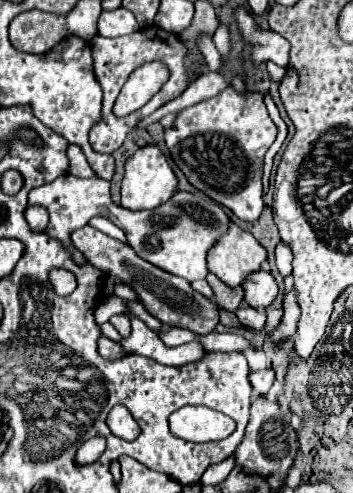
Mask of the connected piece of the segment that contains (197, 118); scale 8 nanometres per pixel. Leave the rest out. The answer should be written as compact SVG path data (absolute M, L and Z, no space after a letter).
M232 87L220 91L212 99L206 99L188 109L182 109L174 125L166 129L166 145L170 149L174 163L182 169L186 179L196 189L206 193L210 199L228 207L242 221L256 221L262 213L262 207L264 207L262 205L262 165L264 165L264 153L274 143L274 139L276 139L276 125L269 117L263 94L258 92L239 94Z

